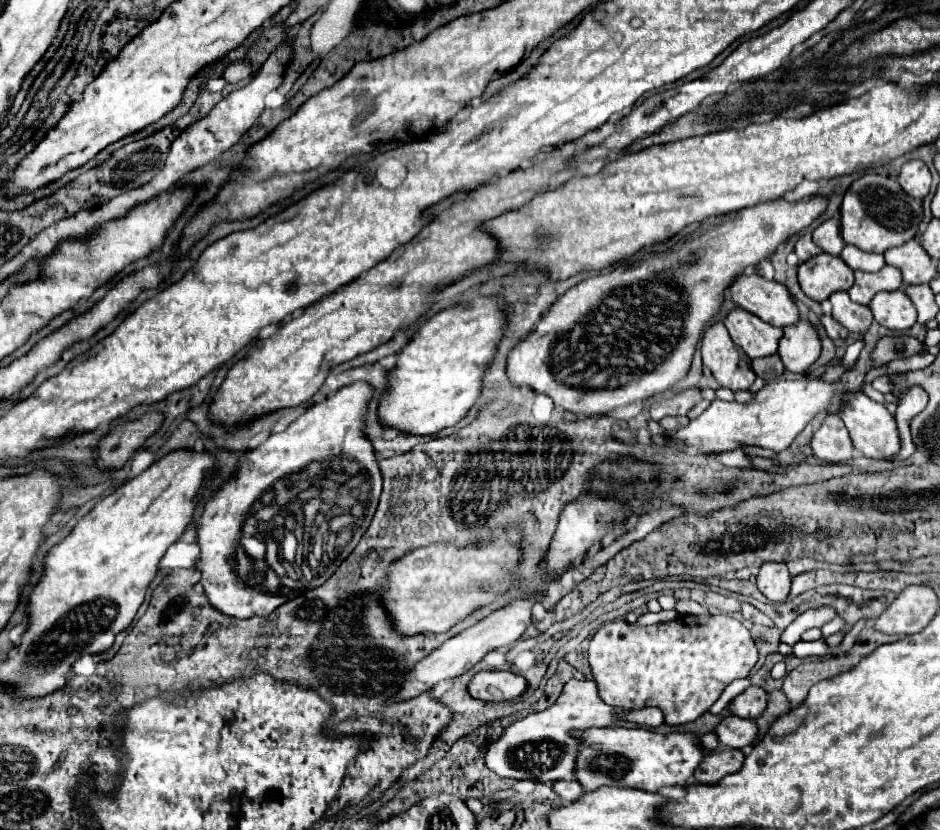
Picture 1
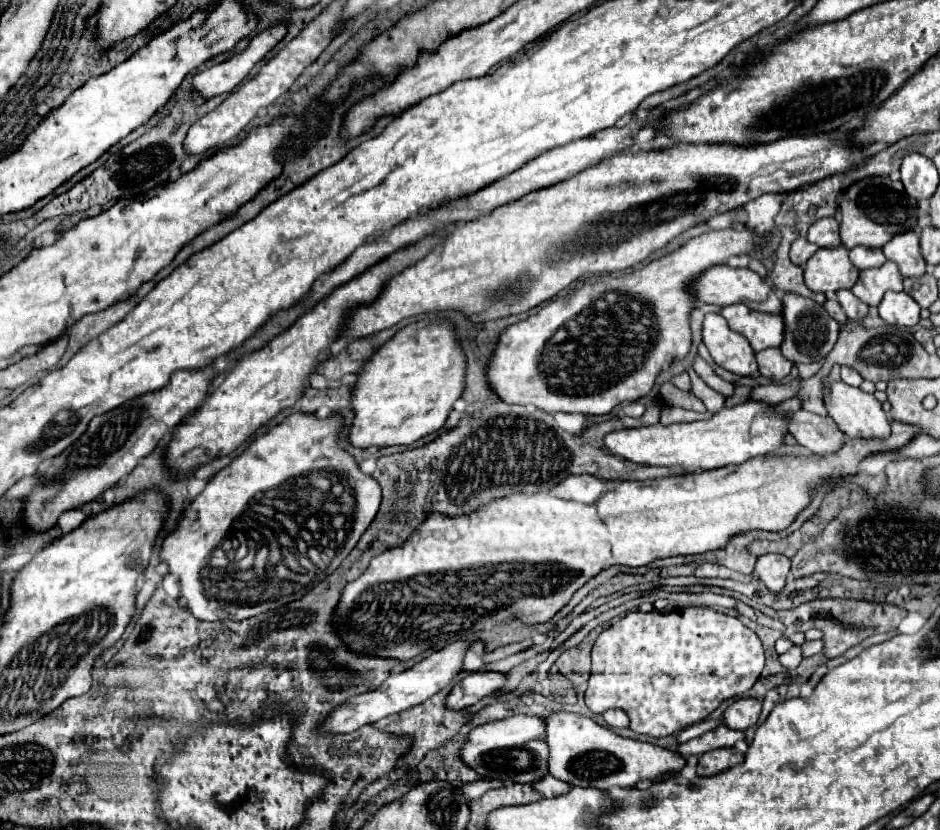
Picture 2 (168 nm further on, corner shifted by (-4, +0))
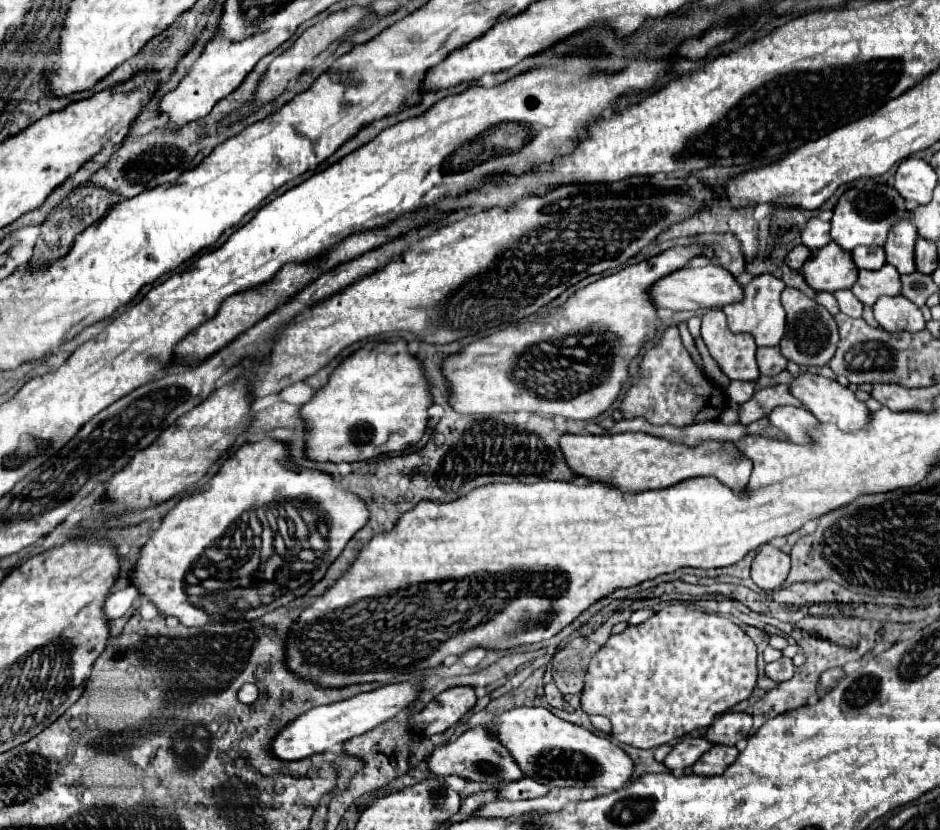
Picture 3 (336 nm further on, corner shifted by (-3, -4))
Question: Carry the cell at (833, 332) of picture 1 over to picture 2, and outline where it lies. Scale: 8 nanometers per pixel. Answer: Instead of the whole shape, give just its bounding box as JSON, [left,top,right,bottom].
[825,298,847,324]

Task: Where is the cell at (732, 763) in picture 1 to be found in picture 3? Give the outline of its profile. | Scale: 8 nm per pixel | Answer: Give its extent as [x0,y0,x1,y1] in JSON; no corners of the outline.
[692,746,738,776]

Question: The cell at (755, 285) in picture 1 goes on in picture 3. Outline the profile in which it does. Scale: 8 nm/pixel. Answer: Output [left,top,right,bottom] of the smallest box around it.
[654,266,744,310]

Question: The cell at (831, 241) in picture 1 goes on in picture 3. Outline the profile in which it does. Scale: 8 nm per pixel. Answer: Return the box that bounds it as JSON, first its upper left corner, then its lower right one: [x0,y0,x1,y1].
[802,218,830,250]

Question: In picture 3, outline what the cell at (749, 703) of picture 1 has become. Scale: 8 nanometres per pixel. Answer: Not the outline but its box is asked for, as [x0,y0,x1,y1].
[706,712,754,746]

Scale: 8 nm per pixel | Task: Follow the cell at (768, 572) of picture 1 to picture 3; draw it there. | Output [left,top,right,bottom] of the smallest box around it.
[752,544,790,590]

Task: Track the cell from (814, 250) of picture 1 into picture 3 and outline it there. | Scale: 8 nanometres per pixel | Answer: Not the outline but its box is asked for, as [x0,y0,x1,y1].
[786,244,810,270]

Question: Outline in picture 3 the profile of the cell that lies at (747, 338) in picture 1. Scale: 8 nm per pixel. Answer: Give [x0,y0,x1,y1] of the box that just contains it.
[724,274,786,346]

